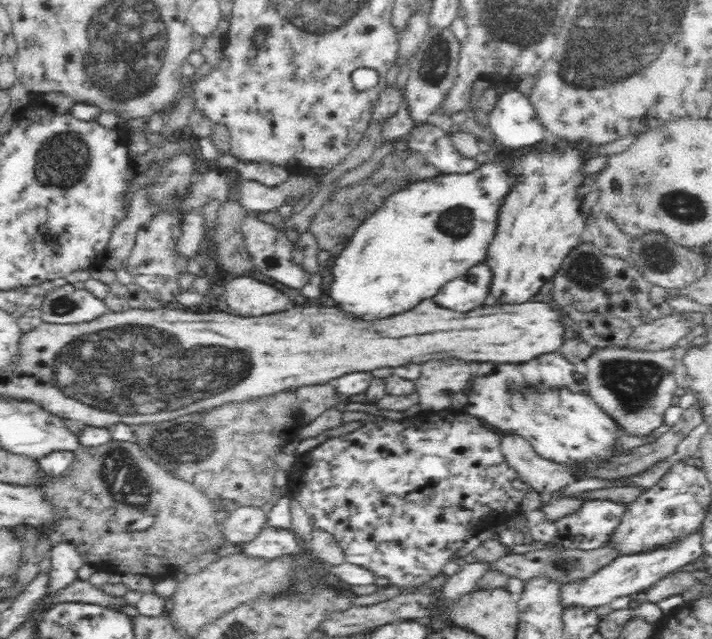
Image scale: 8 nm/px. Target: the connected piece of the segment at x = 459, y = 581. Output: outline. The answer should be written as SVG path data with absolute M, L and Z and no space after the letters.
M476 561L470 564L466 563L462 570L448 576L442 588L445 600L456 602L458 598L473 592L478 580L490 570L490 564L490 562Z

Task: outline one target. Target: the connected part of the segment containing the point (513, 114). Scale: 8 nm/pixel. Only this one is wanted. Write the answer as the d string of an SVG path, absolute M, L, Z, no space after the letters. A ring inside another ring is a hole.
M516 89L497 97L492 112L488 114L487 125L496 140L510 150L536 146L544 138L544 127L536 118L531 102Z

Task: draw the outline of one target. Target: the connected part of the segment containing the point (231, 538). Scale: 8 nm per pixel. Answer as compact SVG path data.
M240 506L230 512L221 527L222 537L235 545L243 546L266 527L266 512L254 506Z

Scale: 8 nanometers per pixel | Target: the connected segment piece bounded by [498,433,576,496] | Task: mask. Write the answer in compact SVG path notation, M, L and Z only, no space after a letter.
M499 434L498 442L508 465L516 471L522 483L538 494L550 494L564 489L575 476L574 469L541 458L534 447L521 436Z

